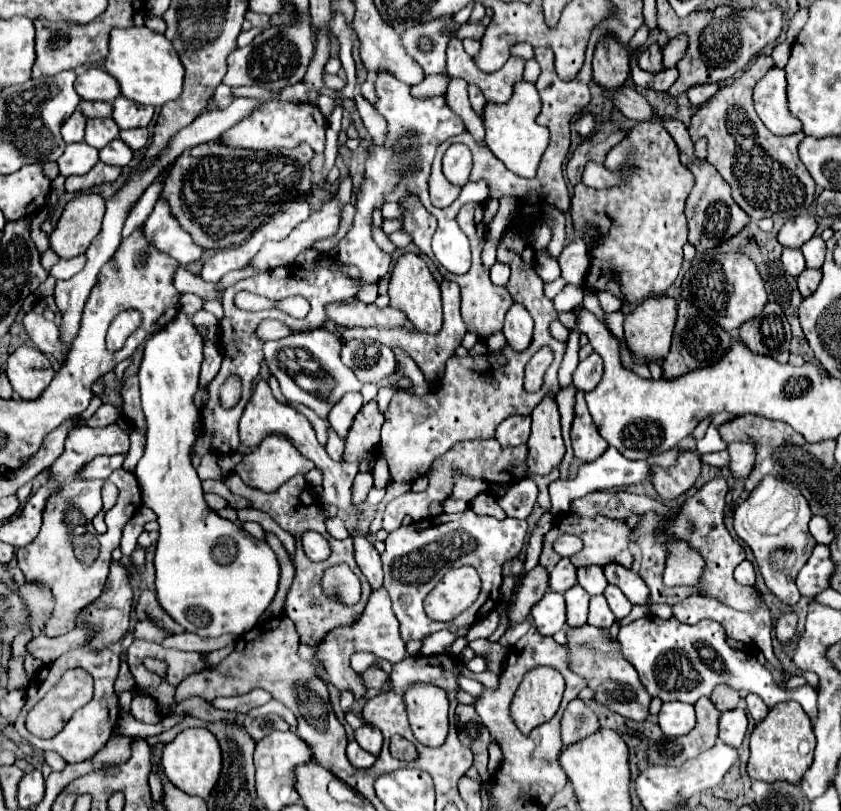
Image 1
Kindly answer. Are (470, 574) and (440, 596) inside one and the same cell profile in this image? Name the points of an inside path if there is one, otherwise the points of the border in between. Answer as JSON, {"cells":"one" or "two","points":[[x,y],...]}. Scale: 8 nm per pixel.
{"cells":"one","points":[[437,594]]}

